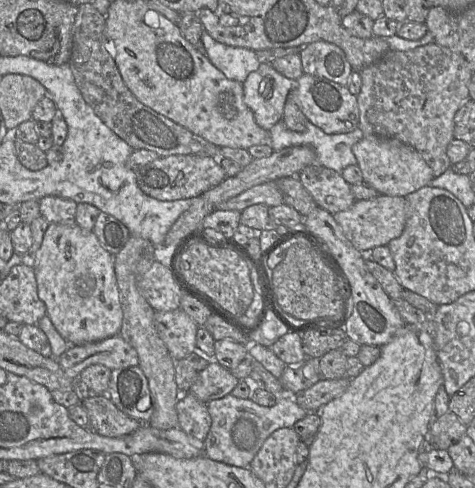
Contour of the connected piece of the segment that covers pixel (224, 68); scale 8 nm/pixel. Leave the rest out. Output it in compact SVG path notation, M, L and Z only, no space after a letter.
M203 29L200 39L209 61L220 70L227 79L244 83L247 76L260 66L254 51L232 47L215 41Z

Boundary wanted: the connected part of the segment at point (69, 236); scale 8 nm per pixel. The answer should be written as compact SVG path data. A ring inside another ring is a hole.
M50 223L41 247L31 258L38 296L45 303L47 314L54 327L69 345L93 343L119 335L123 313L114 272L113 257L101 246L92 231L84 230L76 223Z

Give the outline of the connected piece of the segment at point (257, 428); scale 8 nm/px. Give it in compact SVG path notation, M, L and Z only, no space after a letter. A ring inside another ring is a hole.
M229 394L207 403L212 423L204 441L204 454L215 461L241 468L250 468L254 456L265 440L277 429L293 427L308 412L293 396L283 395L271 407L256 404L251 399L239 399Z

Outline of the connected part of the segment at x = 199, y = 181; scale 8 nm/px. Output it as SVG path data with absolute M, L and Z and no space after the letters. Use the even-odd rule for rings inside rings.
M172 155L159 157L135 171L136 182L140 190L160 201L175 201L194 198L220 184L226 174L220 160L200 155Z

